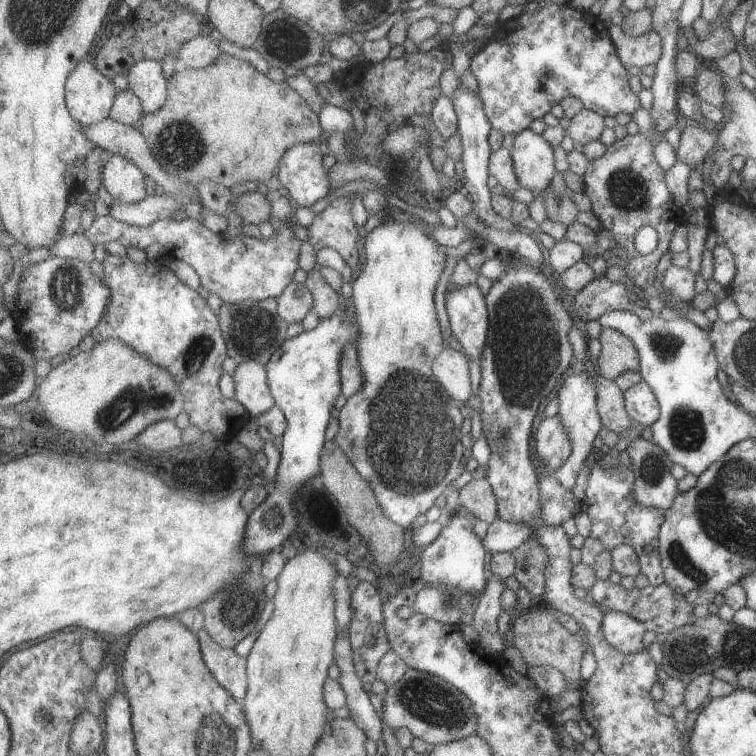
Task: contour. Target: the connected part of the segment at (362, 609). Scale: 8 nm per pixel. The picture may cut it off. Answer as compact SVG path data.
M371 581L359 582L352 592L354 614L349 637L352 642L356 669L363 682L372 683L377 680L380 660L392 649L385 628L384 601L381 600L381 596L377 583Z

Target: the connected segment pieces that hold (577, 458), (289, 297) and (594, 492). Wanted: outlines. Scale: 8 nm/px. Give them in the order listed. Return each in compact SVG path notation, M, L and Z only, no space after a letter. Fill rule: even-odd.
M589 364L588 370L580 374L573 374L568 372L563 377L563 383L559 390L557 390L557 415L560 418L562 426L568 431L568 436L571 445L571 454L567 457L567 460L552 474L563 488L568 491L571 490L573 484L575 484L575 477L577 472L585 464L589 452L591 452L591 442L595 440L597 432L601 430L600 418L596 409L596 392L593 382L594 372L596 370Z
M292 282L277 299L277 314L289 324L305 320L309 312L314 311L314 296L307 285Z
M594 463L588 474L584 497L578 503L583 504L583 510L590 519L590 533L588 536L596 538L608 552L619 545L631 546L638 556L640 573L647 578L649 585L657 586L664 582L660 558L655 552L657 535L664 512L657 507L644 507L637 503L633 489L634 474L630 468L630 463L626 468L617 464L615 468L608 471ZM647 544L652 548L649 555L643 551Z

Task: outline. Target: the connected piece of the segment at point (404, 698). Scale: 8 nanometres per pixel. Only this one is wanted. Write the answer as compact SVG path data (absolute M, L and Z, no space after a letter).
M409 669L395 684L387 686L382 719L391 728L408 728L415 737L437 746L477 734L478 718L470 698L440 676Z

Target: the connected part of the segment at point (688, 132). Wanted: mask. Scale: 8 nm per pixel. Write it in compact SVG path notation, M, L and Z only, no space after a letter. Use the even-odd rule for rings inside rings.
M688 126L680 132L676 160L685 163L690 170L703 164L703 158L709 153L716 141L718 127L713 131L704 130L703 126Z

